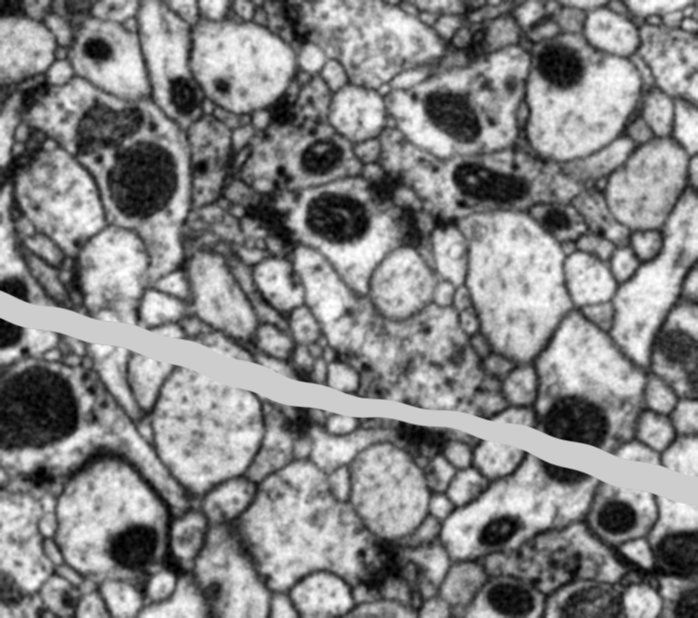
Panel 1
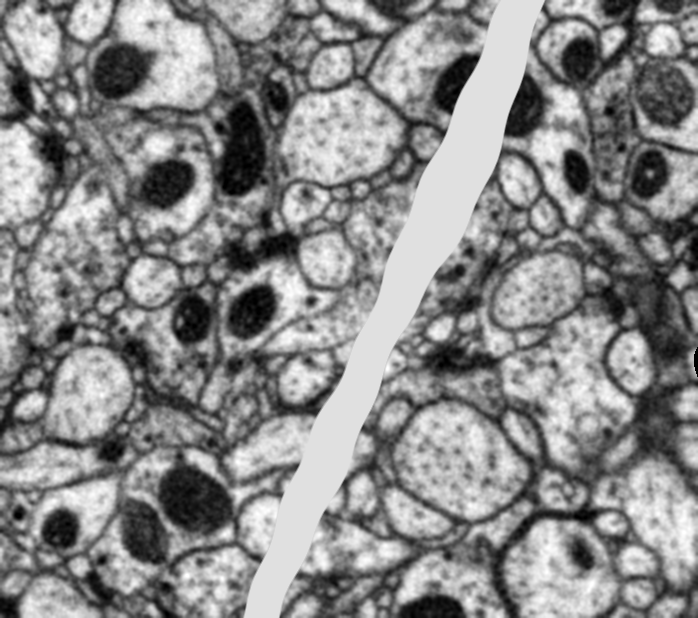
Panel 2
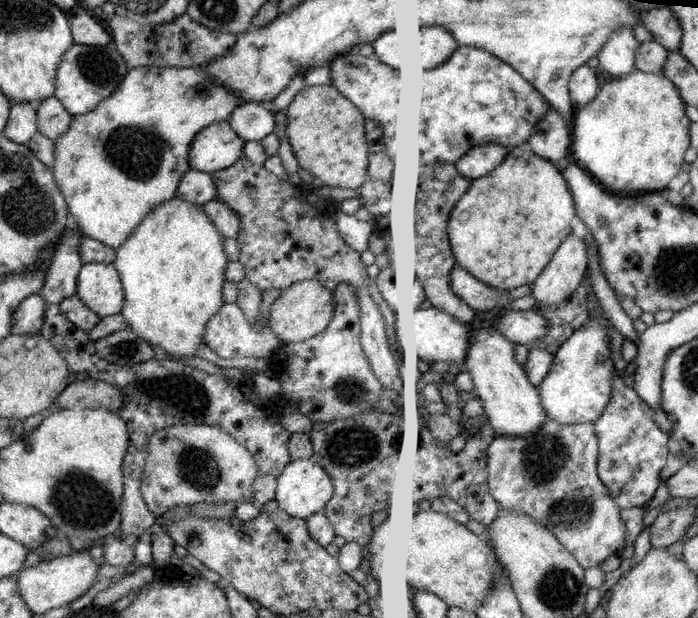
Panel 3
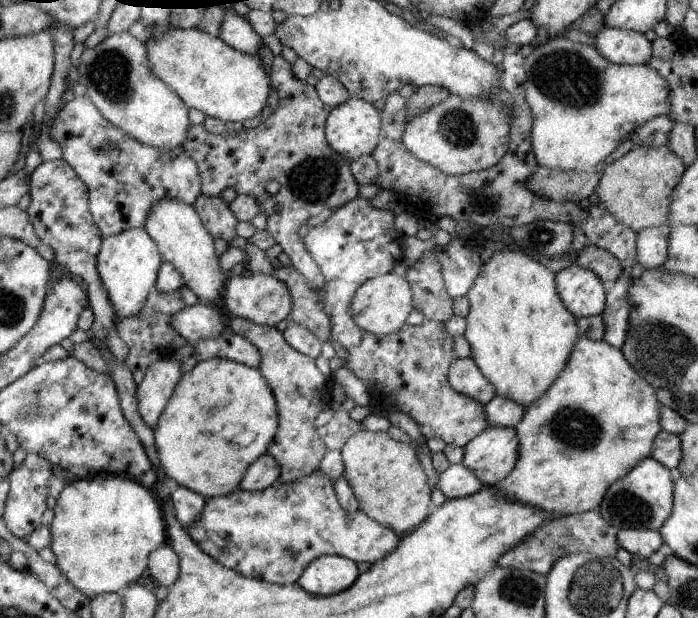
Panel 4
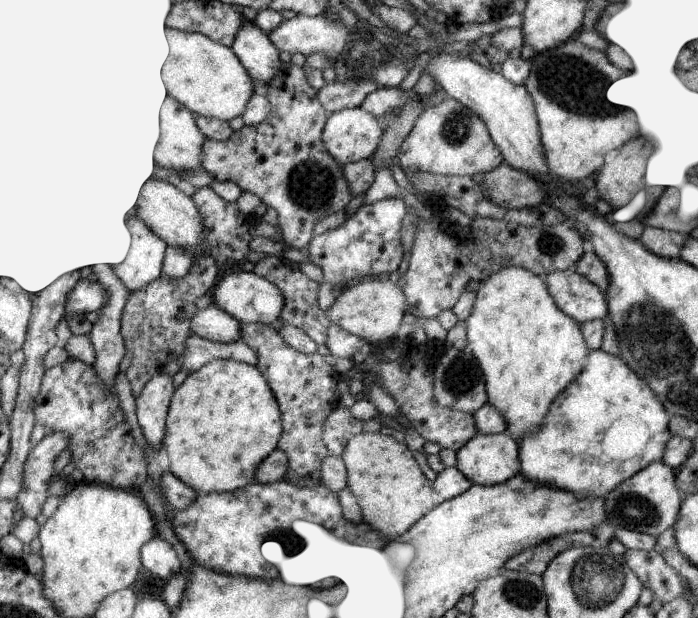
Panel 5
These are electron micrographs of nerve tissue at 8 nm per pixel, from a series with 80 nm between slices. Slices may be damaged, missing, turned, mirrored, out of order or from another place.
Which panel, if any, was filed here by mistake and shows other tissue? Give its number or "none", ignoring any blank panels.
none

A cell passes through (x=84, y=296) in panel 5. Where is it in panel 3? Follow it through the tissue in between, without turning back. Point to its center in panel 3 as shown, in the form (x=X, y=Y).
(x=655, y=341)

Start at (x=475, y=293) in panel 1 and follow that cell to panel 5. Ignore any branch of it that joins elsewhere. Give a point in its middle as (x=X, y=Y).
(x=530, y=349)

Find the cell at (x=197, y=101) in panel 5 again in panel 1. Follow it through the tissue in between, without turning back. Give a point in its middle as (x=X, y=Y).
(x=246, y=68)

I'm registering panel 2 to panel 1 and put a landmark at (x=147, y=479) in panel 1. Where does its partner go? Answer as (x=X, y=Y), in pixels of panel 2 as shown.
(x=511, y=531)

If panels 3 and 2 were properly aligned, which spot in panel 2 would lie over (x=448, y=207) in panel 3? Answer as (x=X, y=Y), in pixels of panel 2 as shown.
(x=466, y=393)

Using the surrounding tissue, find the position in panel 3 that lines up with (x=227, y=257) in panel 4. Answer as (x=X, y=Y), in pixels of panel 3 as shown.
(x=465, y=381)

